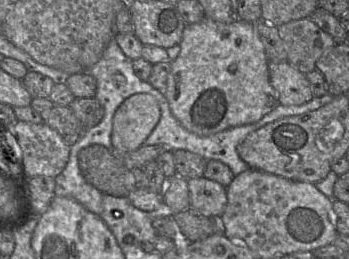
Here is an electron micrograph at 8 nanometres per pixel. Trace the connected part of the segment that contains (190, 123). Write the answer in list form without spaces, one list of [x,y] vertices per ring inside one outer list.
[[[205,17],[201,22],[186,25],[179,47],[180,53],[178,57],[171,62],[171,72],[168,76],[167,88],[164,94],[170,105],[172,114],[187,130],[201,136],[213,135],[228,128],[255,123],[279,105],[277,92],[270,84],[269,60],[258,36],[255,24],[244,20],[238,20],[232,23],[221,23]]]

